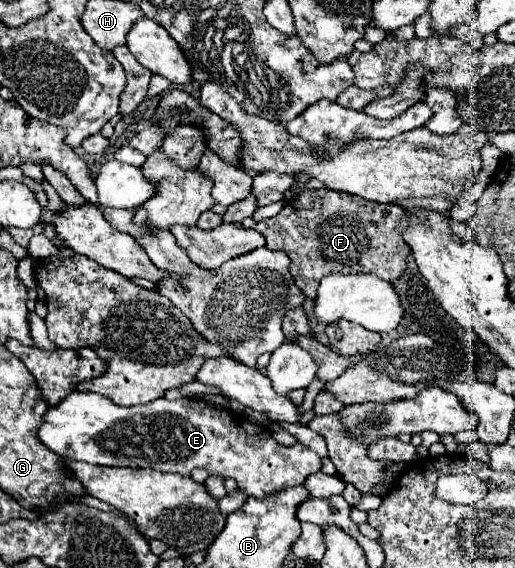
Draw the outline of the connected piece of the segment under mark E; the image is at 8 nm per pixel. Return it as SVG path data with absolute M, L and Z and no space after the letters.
M74 390L60 404L50 406L44 412L42 424L36 434L46 448L68 460L82 460L100 466L152 468L158 472L176 472L184 476L190 476L194 468L204 468L210 476L222 476L224 480L234 478L238 482L238 488L254 498L266 498L270 494L276 494L278 490L300 486L312 472L320 470L320 456L304 444L296 442L290 448L280 446L266 428L252 424L248 422L248 418L234 412L216 408L210 410L200 398L158 398L150 404L122 408L106 396Z

